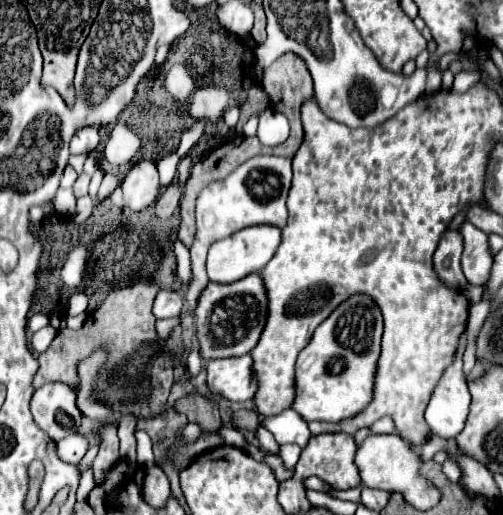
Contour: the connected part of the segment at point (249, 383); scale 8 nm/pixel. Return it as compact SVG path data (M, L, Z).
M249 354L209 360L205 364L205 370L205 382L211 394L217 394L229 402L245 402L255 396L257 384L253 380L253 360Z

